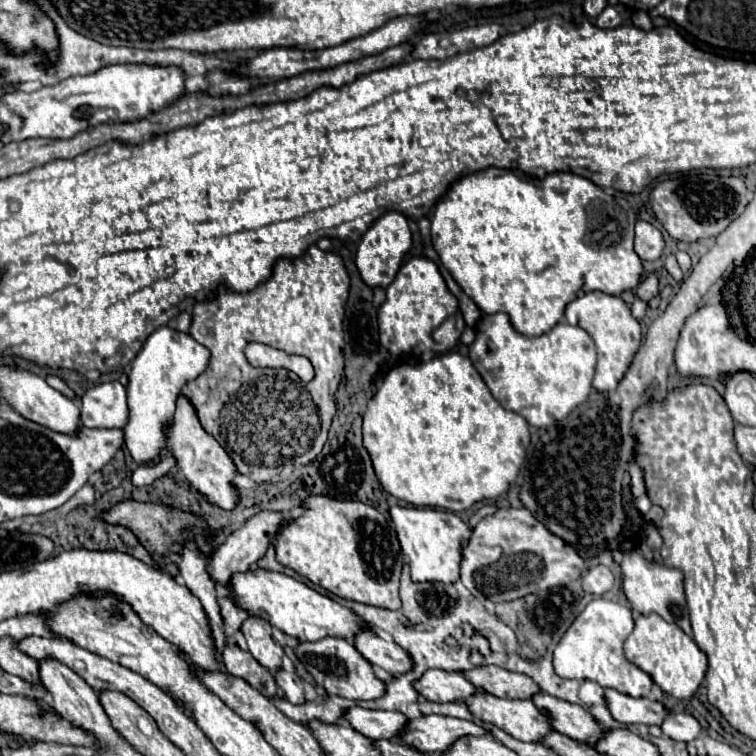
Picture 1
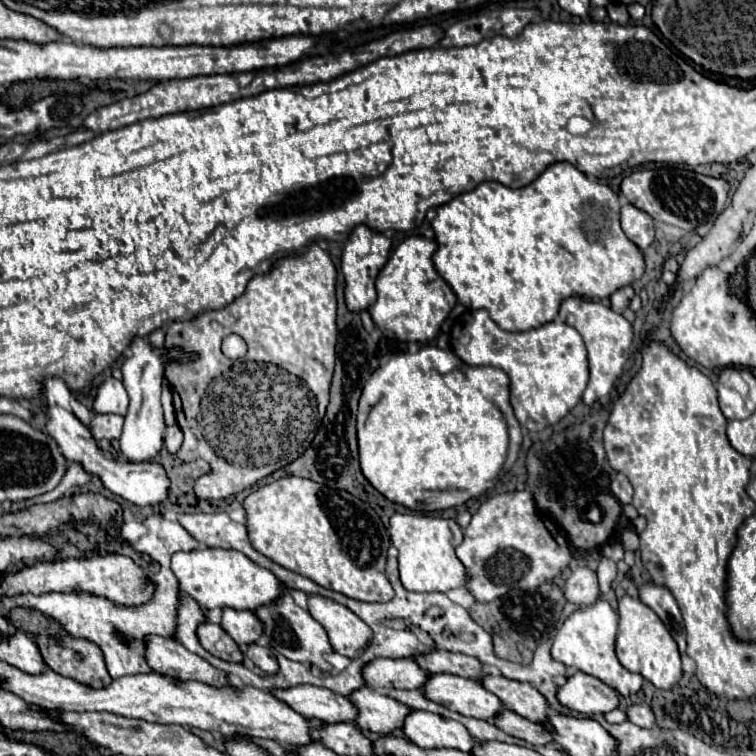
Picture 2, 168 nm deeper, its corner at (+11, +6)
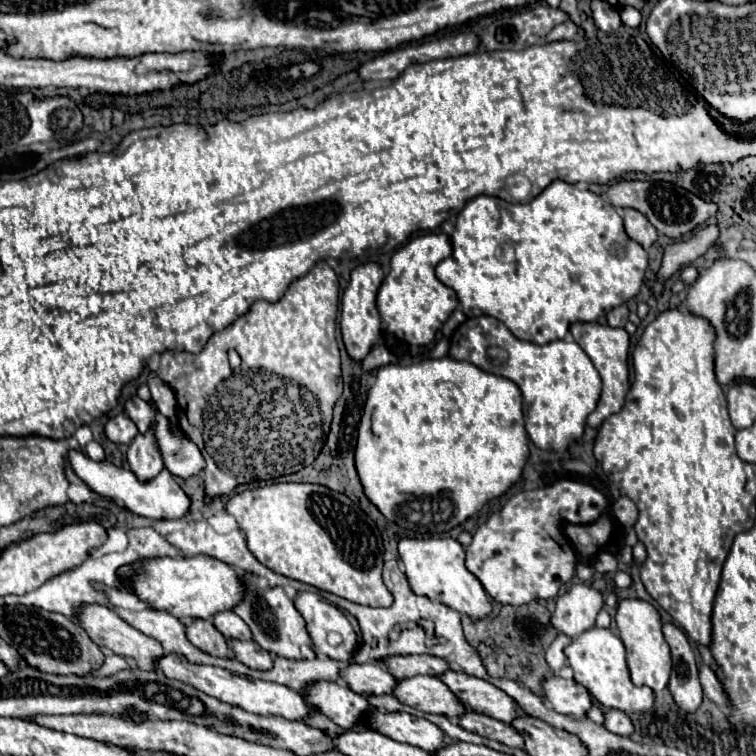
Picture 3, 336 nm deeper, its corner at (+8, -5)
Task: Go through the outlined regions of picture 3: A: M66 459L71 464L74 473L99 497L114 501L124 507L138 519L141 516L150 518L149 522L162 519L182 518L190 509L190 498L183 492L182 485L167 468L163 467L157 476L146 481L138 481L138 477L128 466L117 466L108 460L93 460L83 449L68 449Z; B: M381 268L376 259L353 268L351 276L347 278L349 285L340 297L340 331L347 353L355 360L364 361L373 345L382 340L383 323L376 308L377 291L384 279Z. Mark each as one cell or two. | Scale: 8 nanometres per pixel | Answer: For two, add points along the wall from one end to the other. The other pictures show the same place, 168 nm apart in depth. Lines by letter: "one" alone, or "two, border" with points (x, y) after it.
A: one
B: one

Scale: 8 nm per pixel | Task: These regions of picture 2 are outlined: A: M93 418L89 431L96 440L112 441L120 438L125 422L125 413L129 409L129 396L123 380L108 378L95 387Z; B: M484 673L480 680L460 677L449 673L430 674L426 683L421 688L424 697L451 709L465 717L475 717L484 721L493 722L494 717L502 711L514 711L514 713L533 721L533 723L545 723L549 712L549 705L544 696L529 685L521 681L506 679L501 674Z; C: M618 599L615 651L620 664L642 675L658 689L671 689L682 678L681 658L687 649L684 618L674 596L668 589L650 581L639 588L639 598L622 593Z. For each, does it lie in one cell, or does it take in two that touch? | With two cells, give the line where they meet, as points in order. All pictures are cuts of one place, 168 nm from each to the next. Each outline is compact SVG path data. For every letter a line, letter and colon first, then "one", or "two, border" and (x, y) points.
A: two, border (94, 413), (108, 412), (124, 416)
B: two, border (479, 680), (500, 701), (504, 709)
C: two, border (638, 598), (663, 622), (663, 625), (672, 636), (681, 657)

